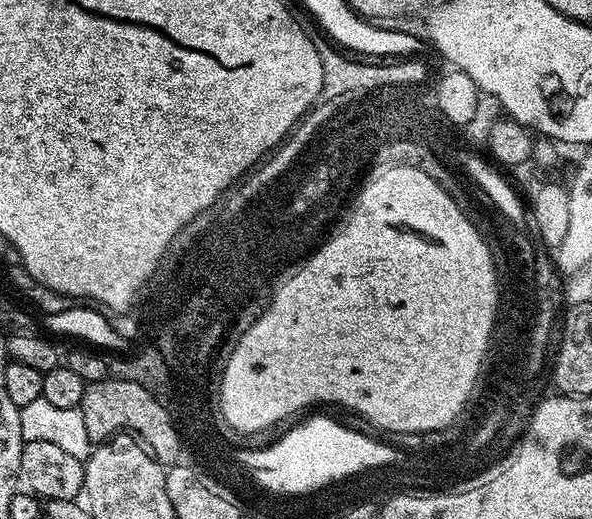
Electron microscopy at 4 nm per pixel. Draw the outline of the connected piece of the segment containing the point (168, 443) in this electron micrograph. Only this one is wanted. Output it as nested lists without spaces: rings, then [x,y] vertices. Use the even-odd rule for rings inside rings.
[[[108,376],[101,382],[88,382],[79,410],[85,418],[86,431],[93,444],[108,441],[120,432],[130,432],[141,439],[142,445],[155,455],[157,461],[177,463],[181,444],[175,422],[140,384],[114,376]]]

